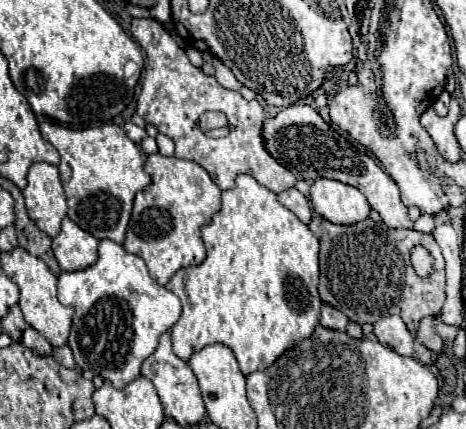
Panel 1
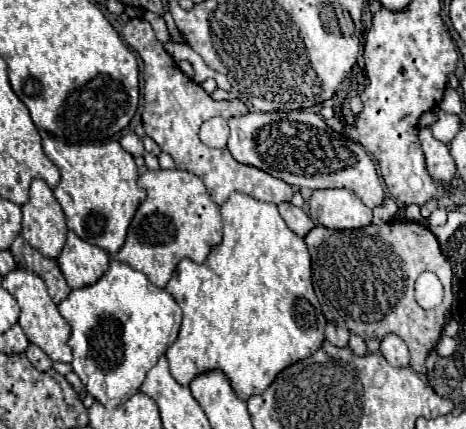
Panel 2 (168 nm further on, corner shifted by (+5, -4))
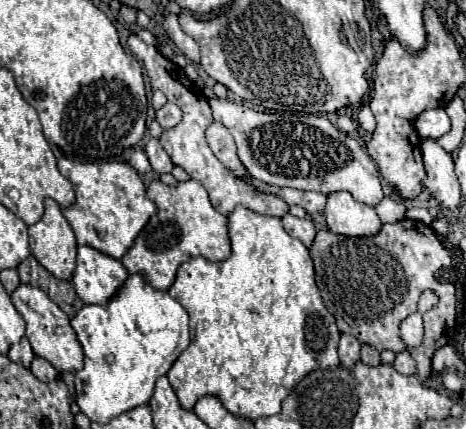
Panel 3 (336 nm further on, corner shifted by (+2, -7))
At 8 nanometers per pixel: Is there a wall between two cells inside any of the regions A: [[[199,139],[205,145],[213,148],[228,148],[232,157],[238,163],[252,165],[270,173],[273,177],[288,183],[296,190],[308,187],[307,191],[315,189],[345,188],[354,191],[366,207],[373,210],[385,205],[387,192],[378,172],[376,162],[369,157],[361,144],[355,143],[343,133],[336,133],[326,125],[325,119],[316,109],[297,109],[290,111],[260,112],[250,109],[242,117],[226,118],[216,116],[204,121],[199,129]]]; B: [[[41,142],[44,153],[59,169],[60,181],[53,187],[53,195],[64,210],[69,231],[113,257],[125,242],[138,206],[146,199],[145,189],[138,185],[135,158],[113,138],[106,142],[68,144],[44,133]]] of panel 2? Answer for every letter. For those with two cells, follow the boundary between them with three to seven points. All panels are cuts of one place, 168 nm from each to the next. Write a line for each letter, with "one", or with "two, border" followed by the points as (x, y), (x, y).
A: two, border (228, 120), (228, 134), (227, 147)
B: one

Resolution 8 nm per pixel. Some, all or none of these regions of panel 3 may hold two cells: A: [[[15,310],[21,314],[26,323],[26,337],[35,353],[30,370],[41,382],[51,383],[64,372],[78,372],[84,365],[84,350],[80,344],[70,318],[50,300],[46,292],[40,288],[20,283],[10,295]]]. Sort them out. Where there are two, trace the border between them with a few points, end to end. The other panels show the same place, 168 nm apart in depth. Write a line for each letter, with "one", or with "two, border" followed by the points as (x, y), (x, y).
A: two, border (36, 357), (42, 356), (60, 373)

